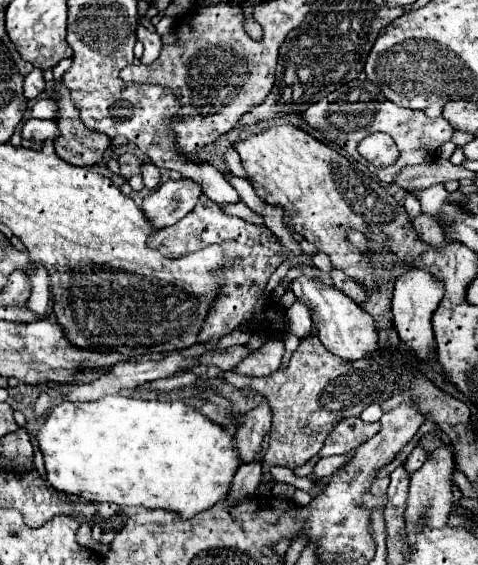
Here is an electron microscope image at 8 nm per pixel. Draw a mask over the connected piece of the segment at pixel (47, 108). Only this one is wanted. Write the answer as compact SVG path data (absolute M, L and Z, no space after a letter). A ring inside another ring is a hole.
M36 99L30 113L36 119L54 119L56 117L56 105L52 105L52 99Z

